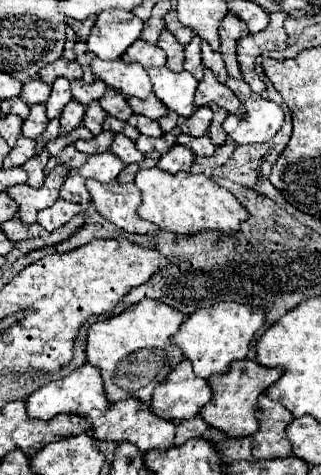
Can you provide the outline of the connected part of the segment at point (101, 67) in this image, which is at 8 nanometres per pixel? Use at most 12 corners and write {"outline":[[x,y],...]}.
{"outline":[[92,60],[92,74],[126,98],[148,98],[140,64]]}

